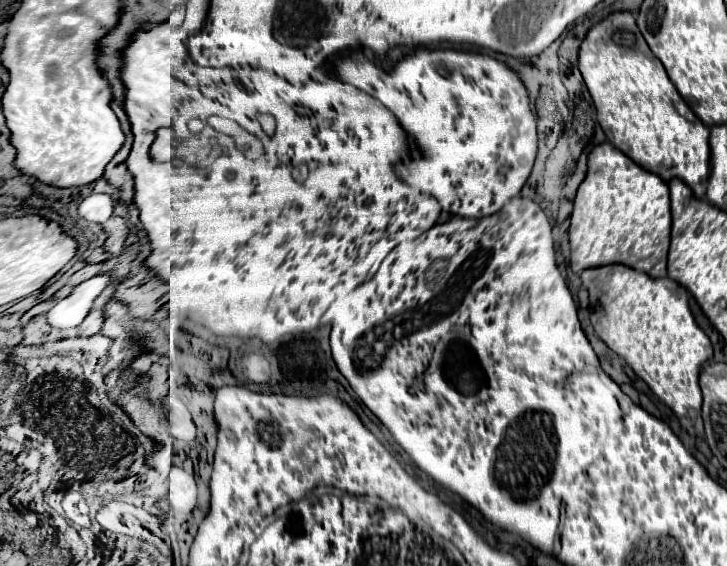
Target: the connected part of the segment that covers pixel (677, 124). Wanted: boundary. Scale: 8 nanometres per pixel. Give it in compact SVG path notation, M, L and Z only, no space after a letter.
M616 11L592 25L578 51L578 67L592 95L606 139L638 161L640 167L660 175L664 181L678 177L690 185L696 197L706 199L710 129L690 111L668 79L662 61L642 37L634 13Z

